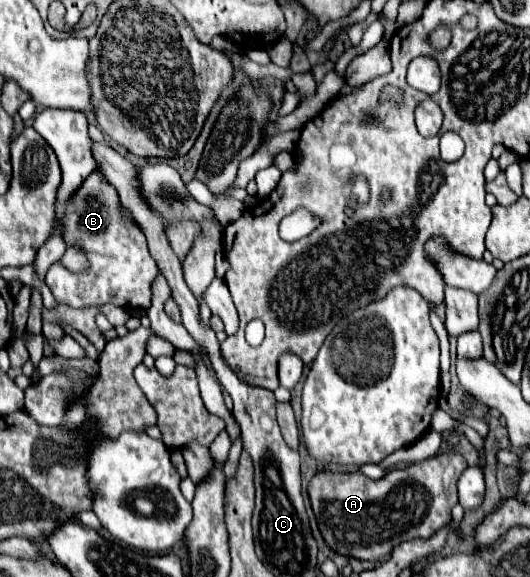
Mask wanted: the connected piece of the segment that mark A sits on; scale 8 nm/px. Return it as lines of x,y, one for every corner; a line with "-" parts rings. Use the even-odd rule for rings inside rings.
443,453
443,455
429,457
425,461
413,463
405,469
393,469
379,481
371,481
359,473
325,471
321,475
315,475
309,481
307,493
309,493
311,509
315,513
319,531
329,549
333,549
337,555
343,555
343,557
377,561
381,557
387,557
397,545
411,541
415,537
429,539
441,527
451,523
451,507
457,505
457,479
465,471
465,467
467,463
459,453

